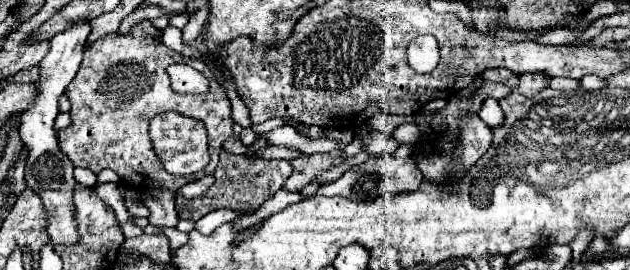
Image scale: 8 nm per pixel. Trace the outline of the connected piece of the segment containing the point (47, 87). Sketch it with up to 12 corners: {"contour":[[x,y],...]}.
{"contour":[[91,21],[69,23],[39,63],[23,113],[27,187],[51,215],[53,243],[77,243],[73,163],[53,121],[77,75]]}

